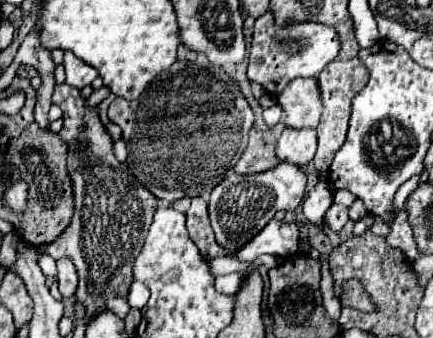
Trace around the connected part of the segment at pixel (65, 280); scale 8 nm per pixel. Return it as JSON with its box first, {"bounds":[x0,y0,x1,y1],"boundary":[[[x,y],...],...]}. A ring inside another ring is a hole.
{"bounds":[58,258,78,298],"boundary":[[[68,258],[58,260],[58,280],[60,280],[62,298],[74,296],[76,286],[78,286],[78,274],[76,274],[76,268],[72,266],[72,262]]]}

